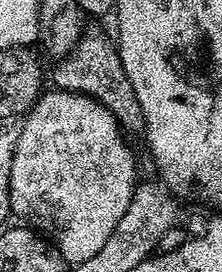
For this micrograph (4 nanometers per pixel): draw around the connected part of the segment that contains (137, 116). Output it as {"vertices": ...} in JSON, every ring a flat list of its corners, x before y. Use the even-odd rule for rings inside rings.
{"vertices":[[89,31,80,37,72,53,63,57,60,64,52,72,52,80,57,89,65,92,79,92,107,108,108,112,120,123,121,129,129,133,139,133,144,127,142,106,138,106,138,98,134,94,134,86,130,78,126,78,126,70,122,66,120,49,111,39,108,40,100,32]]}

